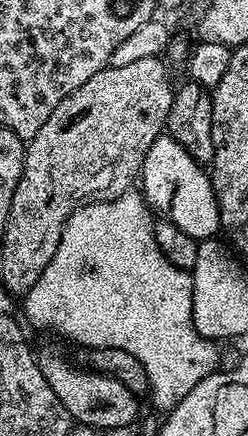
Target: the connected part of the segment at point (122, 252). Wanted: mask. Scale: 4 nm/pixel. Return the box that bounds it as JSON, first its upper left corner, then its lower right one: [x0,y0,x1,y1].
[22,189,221,413]

